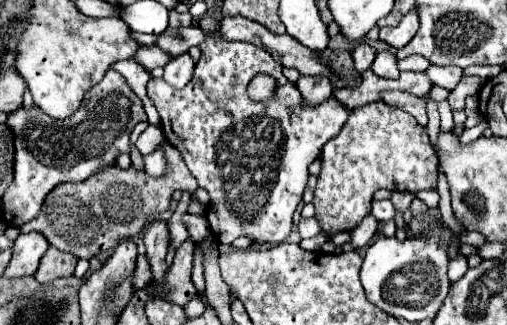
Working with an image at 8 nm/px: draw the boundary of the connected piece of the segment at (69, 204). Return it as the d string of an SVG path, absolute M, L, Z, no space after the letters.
M168 142L164 143L164 150L168 166L166 176L152 178L146 172L136 172L134 168L122 170L120 166L112 166L96 172L82 184L60 184L46 196L40 214L26 222L20 232L40 232L52 246L72 252L78 258L92 258L98 252L110 250L120 240L136 236L144 230L152 216L168 210L176 190L198 190L198 182L190 176L180 152Z

